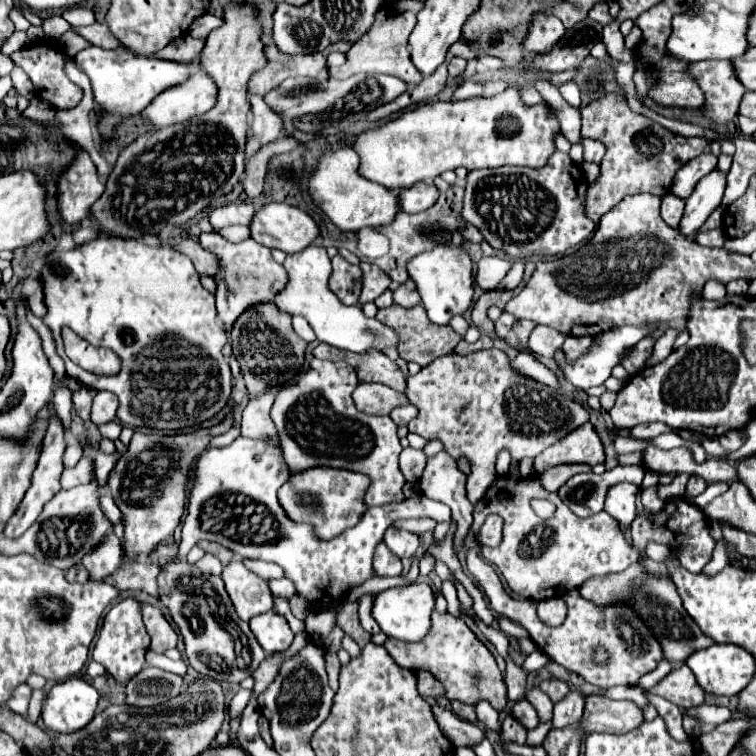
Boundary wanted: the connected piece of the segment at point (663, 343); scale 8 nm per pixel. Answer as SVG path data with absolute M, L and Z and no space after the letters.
M668 329L655 343L652 355L647 359L646 365L652 367L663 361L672 353L674 348L674 342L677 336L681 333L681 330Z

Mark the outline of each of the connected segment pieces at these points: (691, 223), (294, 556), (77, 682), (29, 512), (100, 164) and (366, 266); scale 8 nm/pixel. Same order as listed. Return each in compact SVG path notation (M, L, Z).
M712 171L710 175L702 177L694 189L694 193L686 199L686 211L678 225L680 235L692 237L708 219L708 215L720 205L726 187L726 175L720 171Z
M236 437L228 447L220 449L206 449L194 469L194 483L190 489L190 501L188 501L188 513L182 521L182 541L178 547L174 563L186 561L188 551L202 539L212 539L230 551L238 553L244 559L260 559L260 561L274 561L284 569L284 577L290 579L296 585L296 595L304 597L312 607L332 607L336 605L346 593L350 593L354 587L362 585L366 579L376 577L376 571L372 567L374 549L382 541L382 535L388 525L392 525L398 519L434 519L434 521L450 521L450 509L440 501L430 501L426 495L404 499L402 503L390 503L390 505L378 505L370 507L368 513L362 517L362 521L344 531L342 535L334 537L332 541L318 539L314 535L314 527L310 523L296 523L292 521L282 505L278 503L278 489L292 477L292 471L288 469L282 449L272 445L270 439L248 439L248 437Z
M80 677L56 683L44 699L42 719L56 733L74 733L86 727L98 711L100 693Z
M52 413L50 415L50 421L48 421L48 427L46 427L46 433L44 433L44 439L40 443L40 457L38 457L38 463L36 463L36 469L34 469L34 475L32 475L32 483L18 507L18 511L14 513L14 517L8 521L6 529L4 529L4 537L8 539L18 539L24 535L24 531L38 519L42 507L60 491L60 473L62 473L62 455L64 455L64 449L66 449L66 429L62 425L62 421Z
M68 57L68 63L66 63L66 75L70 75L70 79L80 85L84 89L84 97L82 97L82 103L70 111L58 111L56 117L58 121L62 123L62 133L66 137L70 137L74 143L82 143L82 147L86 147L86 151L90 153L96 169L98 169L98 175L102 179L108 177L110 173L110 167L108 163L104 161L104 157L100 155L98 151L98 131L96 127L92 125L88 113L92 111L94 107L94 95L92 95L92 85L90 85L90 79L78 71L78 67L70 65L70 57Z
M360 263L362 271L364 271L364 279L362 279L362 295L360 295L360 305L374 301L376 297L380 297L386 289L390 289L392 279L376 265L372 263Z

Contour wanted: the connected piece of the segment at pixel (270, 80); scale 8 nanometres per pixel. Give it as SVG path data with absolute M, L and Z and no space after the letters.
M278 47L266 49L268 67L254 73L250 79L250 93L264 97L272 87L280 85L288 77L314 77L326 79L326 53L310 53L310 55L282 55Z

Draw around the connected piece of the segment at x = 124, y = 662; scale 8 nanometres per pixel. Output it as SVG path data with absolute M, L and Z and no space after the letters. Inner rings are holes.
M128 597L128 599L118 601L106 613L92 657L94 657L94 661L102 663L108 669L108 673L116 679L116 683L126 683L146 665L144 655L146 655L148 647L150 647L150 635L146 633L146 627L142 621L140 601L136 601L134 597Z

